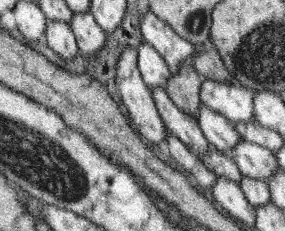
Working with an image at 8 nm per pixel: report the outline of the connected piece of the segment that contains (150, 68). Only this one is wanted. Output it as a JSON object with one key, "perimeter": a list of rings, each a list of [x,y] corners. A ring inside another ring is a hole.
{"perimeter":[[[146,41],[138,47],[139,69],[143,79],[148,85],[166,89],[168,78],[171,77],[171,71],[167,67],[163,57],[155,51]]]}

